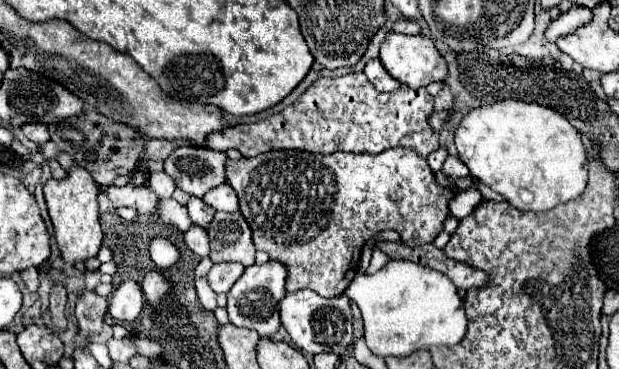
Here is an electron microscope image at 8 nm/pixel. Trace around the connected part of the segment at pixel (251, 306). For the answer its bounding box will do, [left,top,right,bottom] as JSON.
[227,261,287,337]

